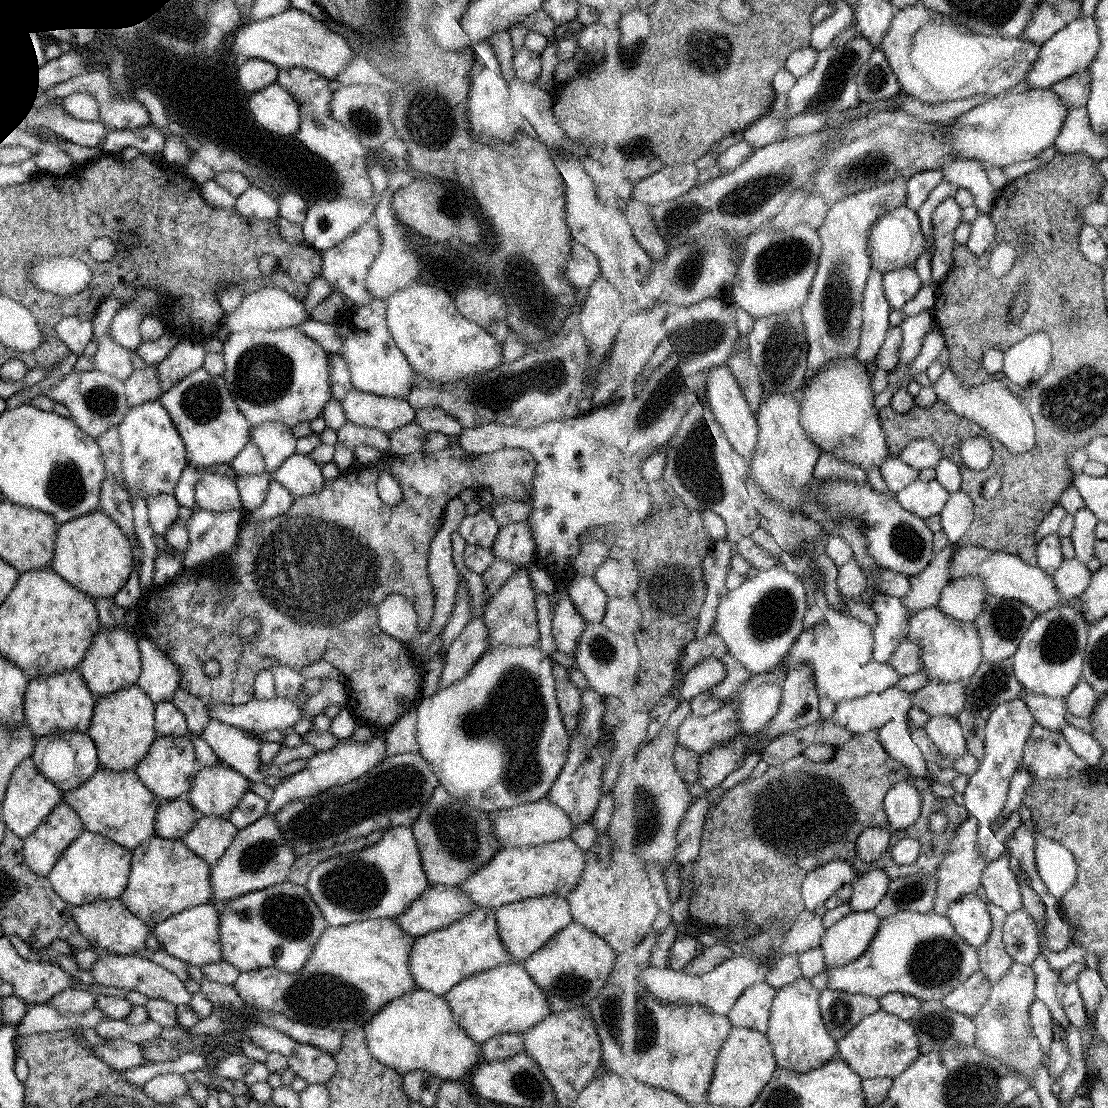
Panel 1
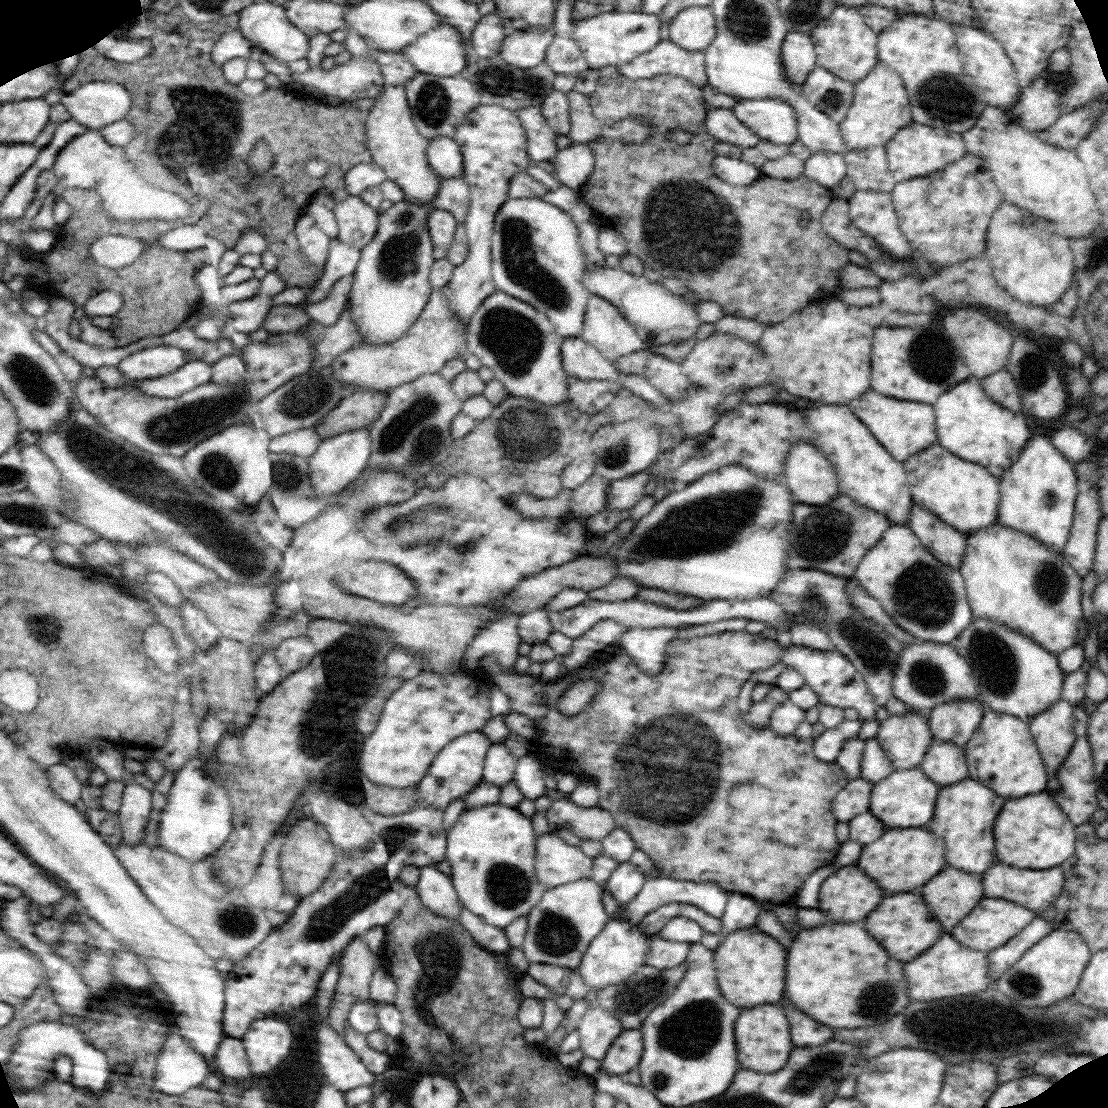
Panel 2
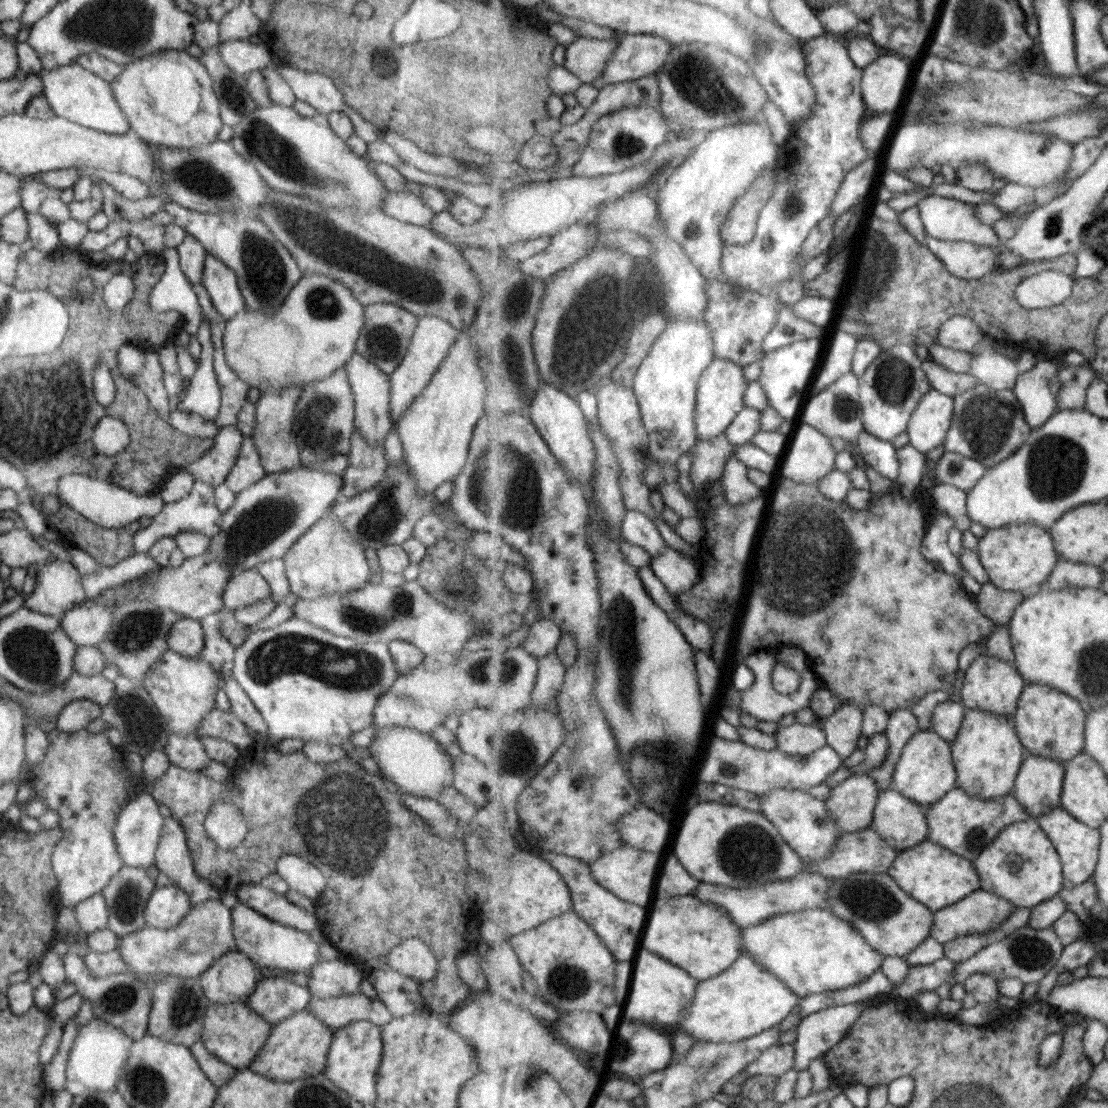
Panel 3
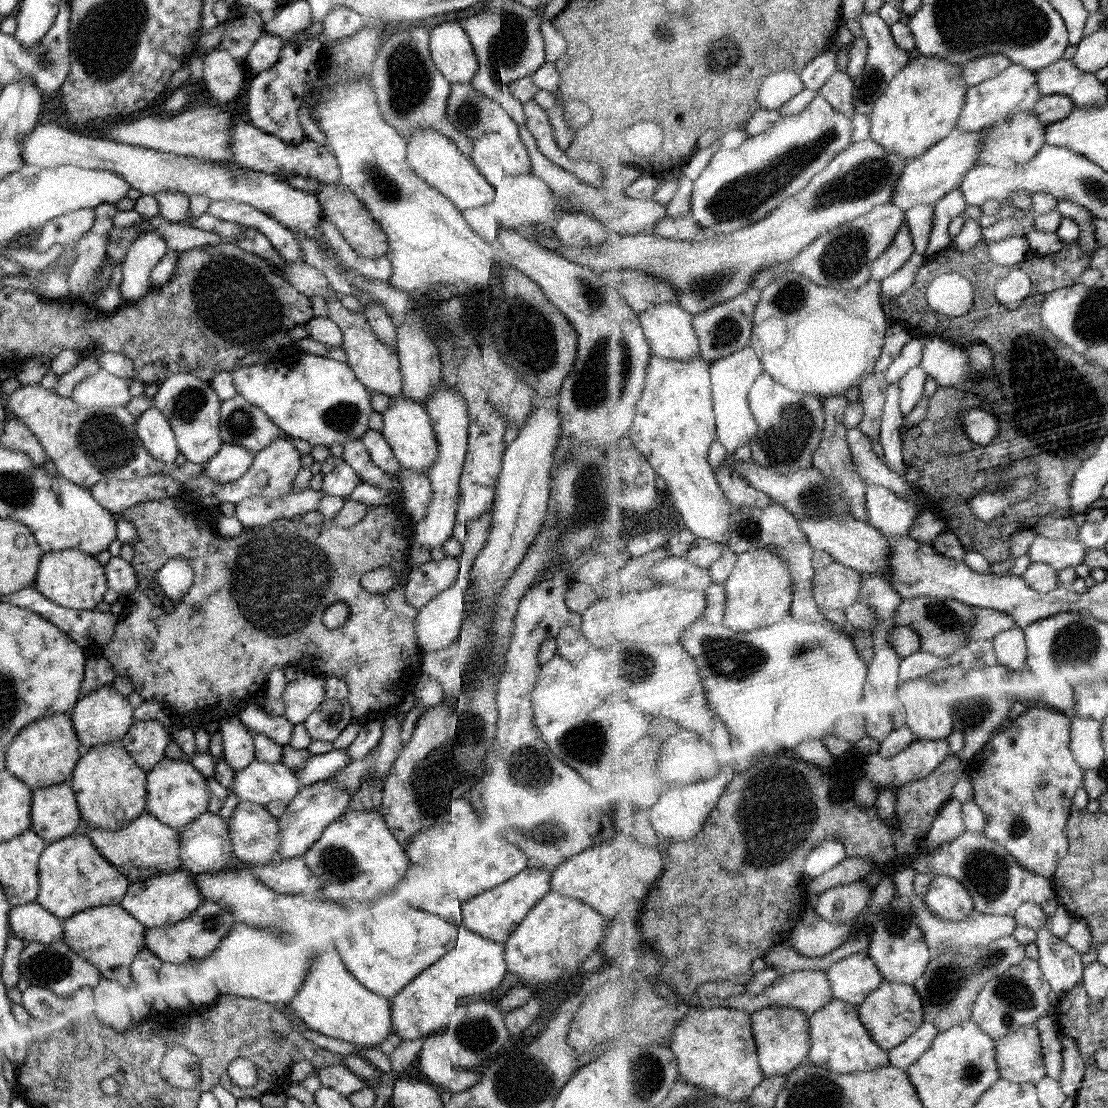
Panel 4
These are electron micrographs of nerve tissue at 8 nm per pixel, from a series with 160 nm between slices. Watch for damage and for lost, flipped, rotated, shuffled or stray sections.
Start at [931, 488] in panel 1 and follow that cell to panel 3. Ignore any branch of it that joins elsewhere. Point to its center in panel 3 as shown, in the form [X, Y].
[196, 513]

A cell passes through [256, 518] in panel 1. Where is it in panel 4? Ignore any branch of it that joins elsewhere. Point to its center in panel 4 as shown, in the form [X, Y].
[273, 469]

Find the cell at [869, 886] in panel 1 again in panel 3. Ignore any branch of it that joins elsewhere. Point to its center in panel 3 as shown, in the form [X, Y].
[277, 909]

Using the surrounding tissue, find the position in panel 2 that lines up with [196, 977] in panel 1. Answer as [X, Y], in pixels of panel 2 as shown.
[1078, 693]

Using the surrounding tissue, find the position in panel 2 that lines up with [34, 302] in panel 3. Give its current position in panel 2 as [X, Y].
[105, 207]

